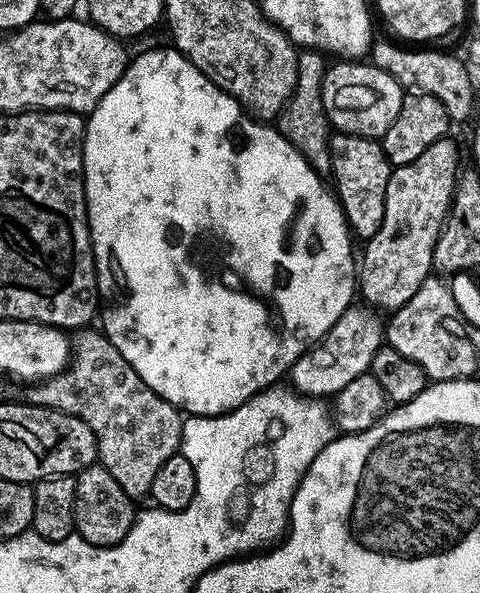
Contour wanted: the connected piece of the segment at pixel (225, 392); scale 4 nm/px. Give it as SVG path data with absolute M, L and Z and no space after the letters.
M176 49L168 50L145 51L134 63L132 60L126 66L121 80L97 102L95 110L88 112L85 125L85 146L83 148L83 158L85 161L85 209L89 216L89 237L93 241L93 259L97 262L97 290L100 298L103 300L104 311L106 307L103 334L111 341L111 345L115 345L115 349L119 349L119 353L123 353L123 357L129 362L131 369L135 369L135 373L139 373L139 377L143 377L143 381L156 395L163 397L167 402L173 404L174 407L188 413L190 416L208 415L216 417L218 415L226 415L228 411L234 411L236 407L241 407L247 403L252 395L258 395L265 388L274 386L280 380L277 378L284 371L286 374L292 368L296 359L300 359L310 348L322 342L332 332L335 321L339 321L339 317L343 312L349 310L355 299L355 255L353 259L353 247L349 244L349 239L351 240L351 228L345 218L344 211L341 210L338 200L330 190L328 192L324 185L321 184L320 179L322 178L318 175L318 172L314 171L313 167L298 154L297 150L281 136L280 130L276 126L266 125L264 122L250 117L237 100L229 96L226 91L220 91L180 51Z

